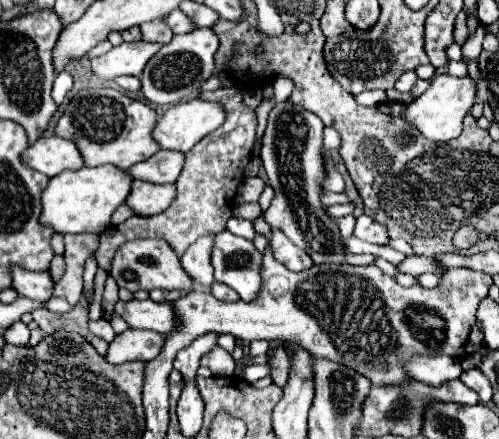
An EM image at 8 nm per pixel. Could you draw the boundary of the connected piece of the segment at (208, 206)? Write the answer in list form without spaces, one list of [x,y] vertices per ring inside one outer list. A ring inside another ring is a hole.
[[[228,87],[218,91],[200,89],[198,97],[224,107],[226,113],[224,125],[208,133],[200,143],[196,143],[196,147],[192,147],[192,151],[184,153],[184,167],[180,177],[176,179],[176,197],[166,211],[152,217],[130,217],[122,225],[110,227],[100,235],[100,247],[96,251],[98,267],[106,269],[106,255],[114,255],[122,243],[132,239],[140,239],[140,237],[164,239],[176,251],[176,255],[182,257],[184,251],[198,237],[214,235],[226,229],[226,221],[232,217],[236,187],[244,179],[242,171],[252,155],[252,147],[256,139],[256,113],[254,109],[244,105],[238,87]]]

